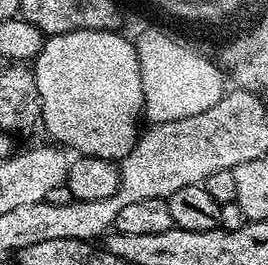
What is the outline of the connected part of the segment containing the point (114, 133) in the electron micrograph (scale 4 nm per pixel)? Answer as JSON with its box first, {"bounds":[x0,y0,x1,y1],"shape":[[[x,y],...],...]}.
{"bounds":[34,29,144,162],"shape":[[[93,29],[58,33],[45,40],[34,62],[42,129],[44,125],[53,142],[69,150],[77,149],[75,152],[85,157],[119,162],[136,146],[136,139],[142,132],[144,99],[139,59],[135,44],[131,40],[128,42],[122,34],[120,31],[111,33]]]}

